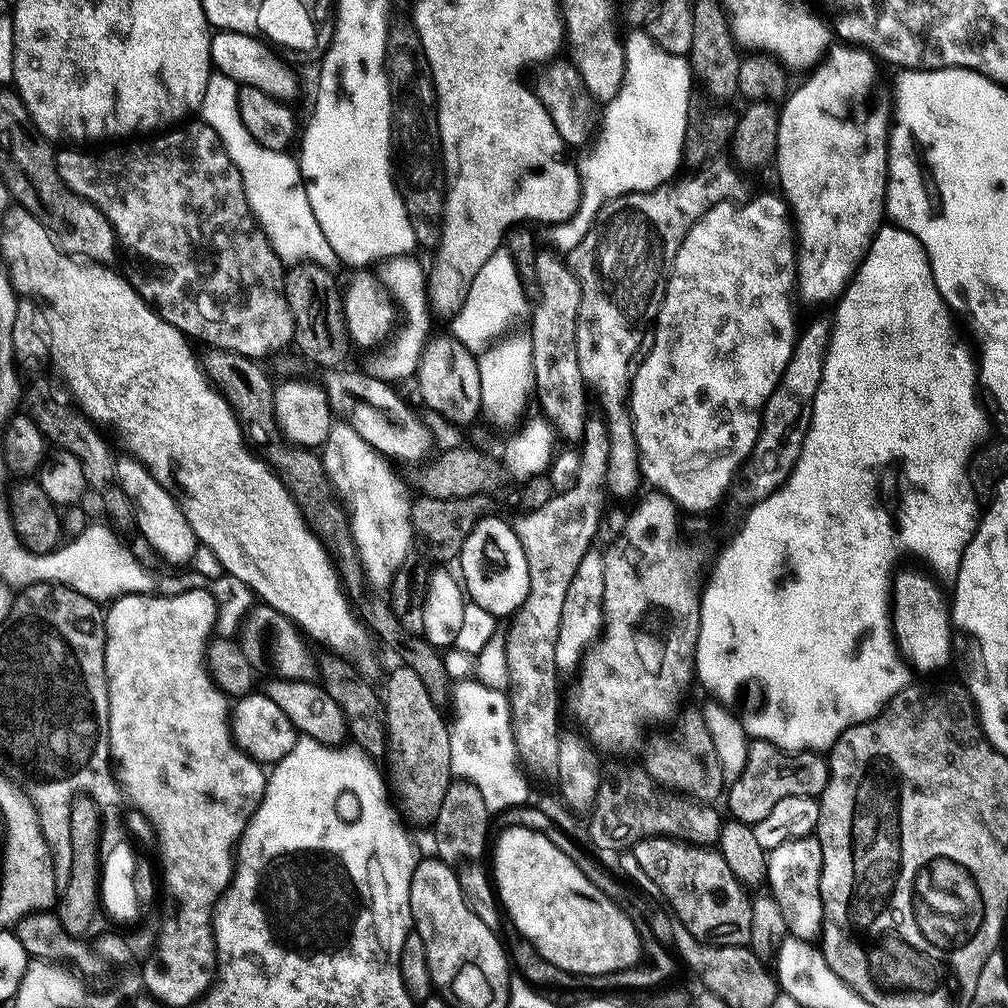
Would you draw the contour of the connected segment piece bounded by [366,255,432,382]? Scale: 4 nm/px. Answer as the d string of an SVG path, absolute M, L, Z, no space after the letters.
M409 255L391 257L381 263L380 276L381 287L387 292L395 307L401 310L405 320L401 322L400 329L392 336L392 341L381 352L376 352L368 360L366 371L369 376L397 382L396 380L411 381L416 374L416 368L420 364L420 355L424 352L424 346L430 338L428 322L432 320L428 307L427 275L424 266Z

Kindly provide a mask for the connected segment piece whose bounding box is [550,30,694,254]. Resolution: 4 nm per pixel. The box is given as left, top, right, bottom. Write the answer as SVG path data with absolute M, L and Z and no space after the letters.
M632 30L629 36L623 37L624 42L624 77L622 86L614 98L603 105L604 117L599 117L598 131L595 133L596 141L591 141L592 152L585 154L578 160L580 173L580 201L575 213L560 223L551 225L551 247L557 253L571 253L574 246L590 230L590 226L596 220L600 207L608 200L624 196L628 192L649 192L655 188L669 183L677 175L676 171L682 168L681 152L683 150L683 138L688 127L688 91L694 88L692 68L688 65L687 56L664 52L662 46L658 46L649 38L647 31Z

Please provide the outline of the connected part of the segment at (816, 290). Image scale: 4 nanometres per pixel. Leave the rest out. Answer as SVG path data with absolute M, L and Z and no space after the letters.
M833 46L828 49L828 55L821 60L815 68L811 69L805 84L800 84L789 91L782 107L779 109L780 125L778 126L778 142L774 157L774 169L780 175L780 188L789 209L791 219L794 221L794 239L796 241L796 288L798 296L808 304L828 304L840 299L840 295L847 290L848 284L855 276L858 266L863 262L872 239L886 220L884 199L888 189L888 130L890 127L890 108L887 103L880 101L876 93L876 64L877 57L859 46Z

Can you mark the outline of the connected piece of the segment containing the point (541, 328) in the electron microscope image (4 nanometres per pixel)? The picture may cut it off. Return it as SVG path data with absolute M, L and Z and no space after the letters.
M544 250L537 253L536 278L540 286L540 299L533 305L532 314L532 336L530 343L533 354L533 370L536 376L534 396L540 399L540 408L543 419L552 425L557 437L569 445L576 446L584 439L586 424L590 419L588 413L588 400L590 404L590 393L585 387L581 368L578 367L578 346L576 345L576 331L578 330L578 314L581 308L581 287L578 286L576 275L571 267L559 255Z

